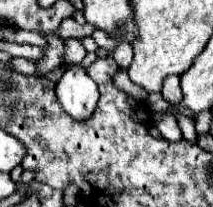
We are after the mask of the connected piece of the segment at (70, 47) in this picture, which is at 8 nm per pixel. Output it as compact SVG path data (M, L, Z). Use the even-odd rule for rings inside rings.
M69 38L65 40L65 53L64 53L64 64L76 63L80 64L84 59L87 51L83 45L76 38Z

